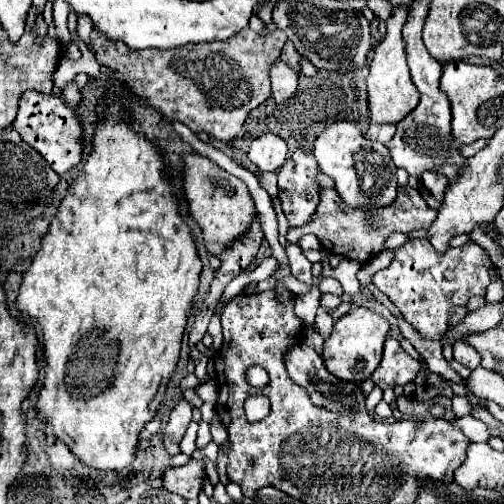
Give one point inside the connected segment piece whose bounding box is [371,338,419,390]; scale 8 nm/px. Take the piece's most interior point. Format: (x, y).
(397, 368)

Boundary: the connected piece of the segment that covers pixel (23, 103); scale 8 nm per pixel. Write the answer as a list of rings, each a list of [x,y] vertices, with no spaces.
[[[29,90],[19,100],[17,118],[11,124],[29,146],[33,146],[49,164],[55,168],[57,174],[65,174],[67,170],[75,168],[83,156],[83,128],[77,112],[63,102],[63,98],[55,94],[43,94],[37,90]]]

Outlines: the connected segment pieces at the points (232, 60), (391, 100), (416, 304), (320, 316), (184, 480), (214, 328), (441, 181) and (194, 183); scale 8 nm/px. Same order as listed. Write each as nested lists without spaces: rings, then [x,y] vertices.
[[[245,28],[223,42],[185,44],[173,50],[131,50],[127,44],[107,44],[95,32],[91,32],[91,40],[97,62],[111,68],[137,96],[145,98],[169,120],[187,122],[193,132],[205,130],[223,142],[231,140],[227,130],[241,130],[249,112],[271,96],[269,68],[279,58],[287,34],[275,30],[261,36]]]
[[[395,8],[393,16],[387,20],[387,36],[375,46],[375,58],[371,72],[367,76],[367,104],[371,122],[377,124],[397,124],[403,120],[417,104],[419,90],[411,84],[411,74],[407,72],[405,52],[403,52],[403,24],[407,22],[407,8]]]
[[[419,238],[407,240],[397,248],[391,264],[373,274],[373,284],[399,308],[403,318],[413,324],[423,338],[433,338],[433,332],[445,332],[449,308],[453,304],[465,304],[473,294],[485,294],[491,272],[493,264],[489,256],[473,242],[437,254],[427,238]]]
[[[319,306],[316,316],[314,325],[318,328],[320,335],[327,339],[331,330],[333,328],[334,320],[327,314],[327,312]]]
[[[189,460],[185,466],[167,468],[163,472],[163,488],[179,494],[185,500],[197,500],[203,486],[203,460]]]
[[[217,316],[212,317],[207,332],[209,332],[209,334],[211,334],[213,338],[212,347],[215,349],[215,351],[219,350],[223,343],[221,321],[219,317]]]
[[[425,170],[423,174],[421,174],[423,178],[421,178],[421,182],[423,182],[423,186],[437,198],[437,200],[443,200],[443,192],[445,192],[445,188],[447,188],[447,178],[441,174],[441,172],[431,172],[431,170]]]
[[[199,154],[183,156],[181,178],[183,178],[183,194],[187,198],[189,214],[199,224],[207,250],[219,256],[219,252],[223,252],[223,248],[227,248],[231,240],[243,236],[243,228],[251,224],[251,216],[255,216],[253,198],[247,186],[239,178],[227,174],[215,162]]]

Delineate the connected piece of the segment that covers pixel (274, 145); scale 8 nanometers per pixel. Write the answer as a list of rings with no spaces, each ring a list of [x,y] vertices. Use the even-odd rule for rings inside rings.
[[[263,134],[251,142],[247,158],[261,172],[275,172],[285,164],[287,144],[275,134]]]

